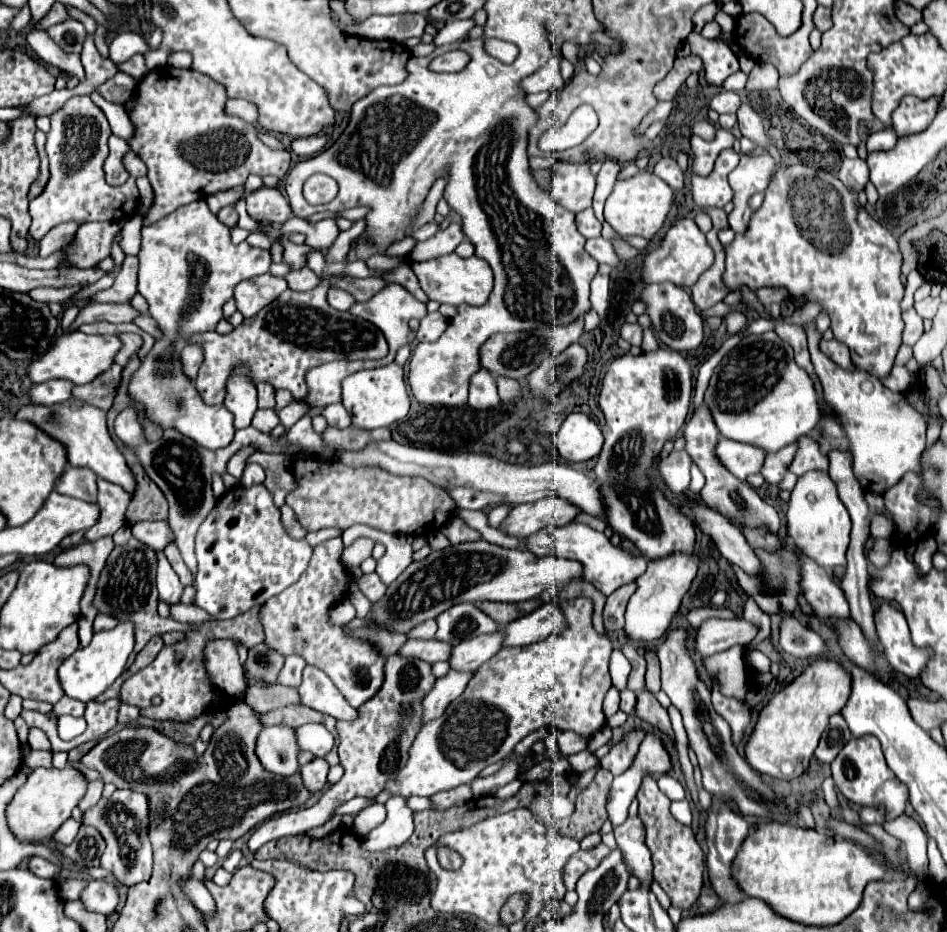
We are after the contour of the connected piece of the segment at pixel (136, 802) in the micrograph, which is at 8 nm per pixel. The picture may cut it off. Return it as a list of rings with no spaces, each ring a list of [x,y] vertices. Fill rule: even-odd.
[[[116,790],[106,804],[106,798],[82,814],[82,824],[94,826],[106,840],[106,850],[100,856],[100,866],[114,874],[120,886],[134,886],[148,880],[152,874],[152,848],[148,840],[148,798],[132,790]]]

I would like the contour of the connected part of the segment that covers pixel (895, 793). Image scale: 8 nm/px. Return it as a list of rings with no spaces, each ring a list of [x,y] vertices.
[[[862,736],[852,738],[846,742],[846,746],[840,750],[840,754],[832,762],[832,776],[836,782],[836,788],[854,804],[858,806],[884,806],[884,818],[894,820],[898,818],[908,802],[906,786],[894,778],[894,772],[884,762],[884,754],[880,748],[878,738],[874,736]]]

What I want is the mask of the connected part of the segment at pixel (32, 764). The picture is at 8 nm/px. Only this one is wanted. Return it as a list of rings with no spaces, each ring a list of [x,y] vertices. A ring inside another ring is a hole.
[[[32,750],[26,758],[24,758],[24,764],[28,768],[50,768],[52,766],[52,750]]]

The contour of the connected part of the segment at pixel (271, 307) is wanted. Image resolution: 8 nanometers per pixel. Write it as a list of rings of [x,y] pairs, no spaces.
[[[326,282],[320,284],[318,288],[310,290],[310,292],[294,292],[294,290],[286,290],[282,292],[272,304],[268,304],[266,308],[262,308],[262,312],[258,312],[252,318],[246,318],[238,328],[234,328],[230,334],[220,336],[218,332],[204,332],[204,334],[196,334],[190,342],[202,342],[204,346],[204,362],[200,366],[198,378],[196,378],[196,388],[202,394],[206,404],[222,404],[224,396],[226,396],[226,382],[232,376],[232,370],[238,366],[246,366],[250,372],[250,380],[254,384],[258,382],[268,382],[274,386],[274,390],[288,390],[292,394],[294,400],[304,400],[308,394],[308,386],[306,386],[306,370],[320,366],[322,362],[332,362],[332,360],[376,360],[376,358],[384,358],[388,354],[388,342],[384,338],[384,334],[370,324],[368,320],[356,318],[350,312],[340,312],[334,310],[328,302],[326,302]]]

